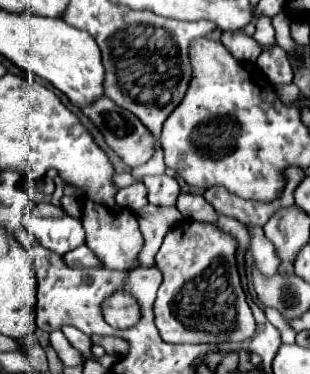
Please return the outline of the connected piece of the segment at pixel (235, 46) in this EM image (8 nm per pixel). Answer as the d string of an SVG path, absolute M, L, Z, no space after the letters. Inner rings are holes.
M245 31L221 33L221 43L229 49L231 55L235 55L237 59L243 59L247 63L255 63L255 59L263 51L261 45L251 35L247 35Z

